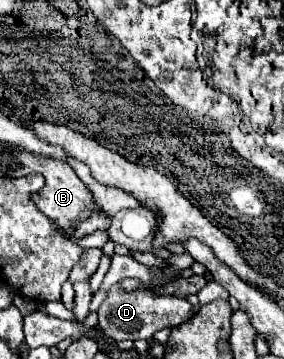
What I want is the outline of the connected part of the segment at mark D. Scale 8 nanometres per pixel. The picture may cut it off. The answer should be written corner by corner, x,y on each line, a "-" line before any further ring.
116,283
106,291
106,299
102,301
102,305
98,309
98,325
116,343
124,341
124,339
130,339
130,341
146,339
148,341
160,329
160,325
170,325
170,321
186,321
190,317
190,313
192,313
192,305
186,299
170,297
170,295
158,297
144,287
124,291
122,285

